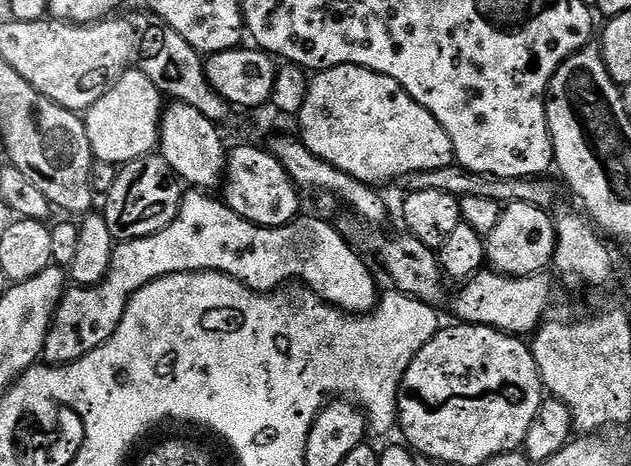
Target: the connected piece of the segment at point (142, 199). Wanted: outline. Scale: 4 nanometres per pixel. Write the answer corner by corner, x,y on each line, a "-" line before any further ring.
145,155
141,159
121,164
112,189
104,197
106,224
112,237
115,241
125,241
160,233
160,229
165,229
167,225
172,225
172,221
176,221
183,194
183,184
168,161
161,159
161,156

